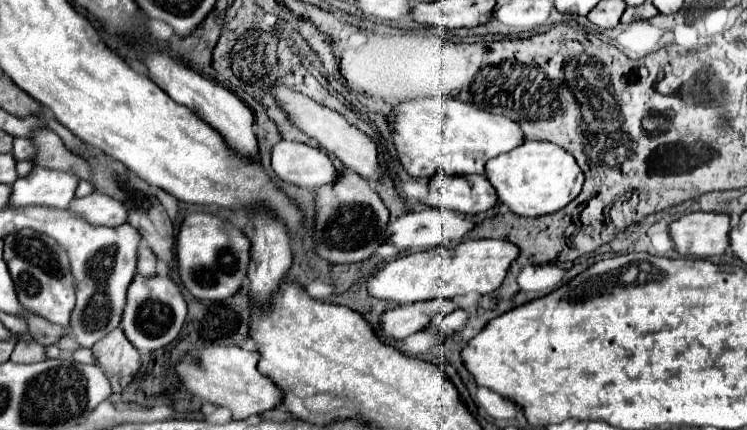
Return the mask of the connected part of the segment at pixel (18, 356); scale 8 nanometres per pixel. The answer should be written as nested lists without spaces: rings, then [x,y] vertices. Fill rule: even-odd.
[[[19,341],[15,345],[15,351],[11,353],[13,363],[35,363],[45,359],[45,347],[39,345],[37,341]]]

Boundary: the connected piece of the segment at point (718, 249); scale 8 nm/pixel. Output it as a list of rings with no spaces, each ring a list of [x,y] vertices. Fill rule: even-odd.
[[[687,213],[669,225],[675,249],[681,257],[717,257],[729,247],[731,215],[727,213]]]

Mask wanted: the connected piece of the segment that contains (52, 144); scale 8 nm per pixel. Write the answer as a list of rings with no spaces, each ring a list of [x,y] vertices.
[[[43,127],[39,129],[33,137],[33,143],[37,145],[37,163],[51,167],[51,169],[67,169],[67,171],[75,171],[75,175],[79,179],[90,181],[89,163],[85,163],[81,157],[69,153],[63,145],[63,141],[59,139],[59,135],[55,135],[51,129]]]

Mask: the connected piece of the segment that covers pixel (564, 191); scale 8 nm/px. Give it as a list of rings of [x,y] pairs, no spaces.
[[[525,141],[517,149],[493,157],[487,161],[485,175],[495,187],[499,203],[525,217],[541,217],[567,207],[581,193],[585,183],[583,169],[575,157],[563,147],[545,141]]]

